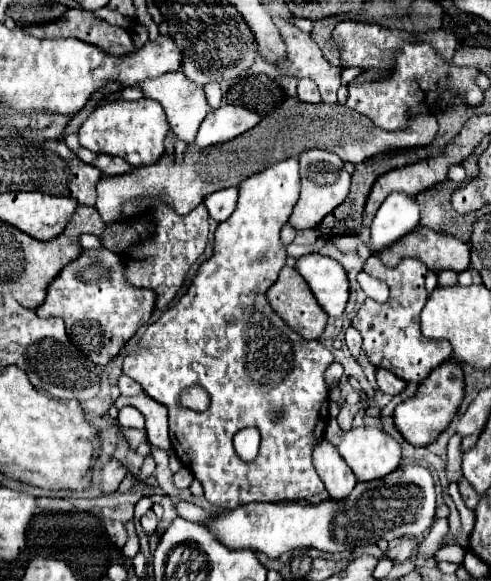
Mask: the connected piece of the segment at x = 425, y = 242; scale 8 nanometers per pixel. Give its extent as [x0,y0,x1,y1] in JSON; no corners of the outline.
[378,225,470,273]

